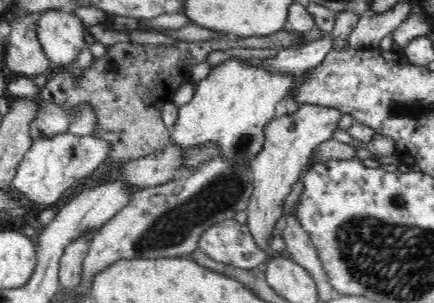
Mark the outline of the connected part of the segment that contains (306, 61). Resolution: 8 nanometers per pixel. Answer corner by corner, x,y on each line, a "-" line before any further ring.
327,34
319,40
294,50
283,48
278,51
279,55
271,61
271,66
281,66
281,68
291,70
291,75
299,75
303,70
319,65
324,54
331,49
333,42
330,34

